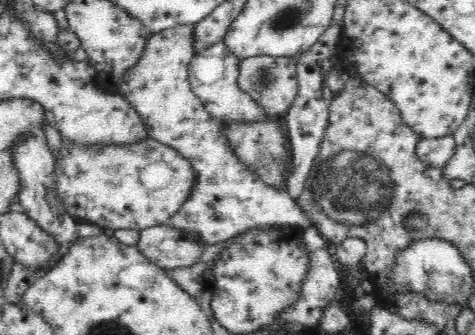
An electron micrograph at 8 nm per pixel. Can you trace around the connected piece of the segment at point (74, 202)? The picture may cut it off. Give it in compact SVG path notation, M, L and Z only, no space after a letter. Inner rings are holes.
M151 137L126 145L79 145L63 138L62 146L56 156L54 173L56 176L54 192L58 197L58 203L62 203L67 214L70 214L77 224L93 224L95 227L111 228L111 230L124 228L141 231L157 224L168 224L192 193L196 181L196 172L190 160L183 158L173 147ZM155 162L169 164L173 174L165 188L151 190L147 182L141 184L141 170L145 170L149 164Z

